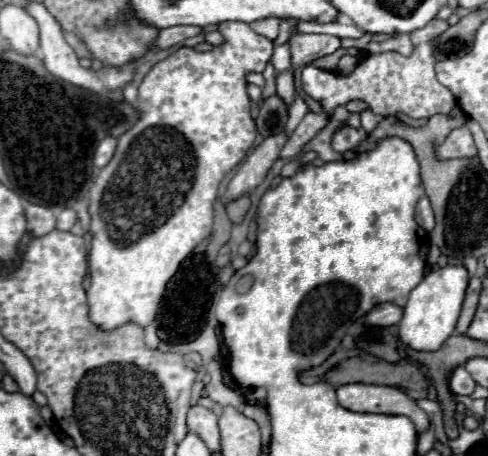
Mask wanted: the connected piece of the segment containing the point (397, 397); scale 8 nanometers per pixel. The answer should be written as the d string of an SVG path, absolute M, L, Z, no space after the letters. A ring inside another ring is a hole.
M340 385L336 389L338 403L348 411L358 413L382 413L382 415L404 415L408 417L418 433L428 431L430 419L428 415L412 401L406 393L396 387L382 387L382 385Z

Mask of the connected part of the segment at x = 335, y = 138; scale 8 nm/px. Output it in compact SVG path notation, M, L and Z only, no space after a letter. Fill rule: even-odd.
M342 125L334 135L332 135L332 149L338 153L344 153L352 147L356 147L362 141L362 133L350 125Z

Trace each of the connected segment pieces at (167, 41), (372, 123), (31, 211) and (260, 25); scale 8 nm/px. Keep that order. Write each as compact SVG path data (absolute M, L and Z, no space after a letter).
M176 25L176 27L162 29L158 39L156 39L156 47L154 49L168 49L168 47L180 43L182 39L194 37L198 33L202 33L202 27L194 27L194 25Z
M370 109L362 111L362 129L364 129L366 133L370 133L370 131L378 125L378 121L380 121L380 117L378 117L376 113L372 113Z
M32 203L26 205L26 221L28 221L28 229L34 235L46 235L56 227L56 217L52 209L44 205L32 205Z
M262 19L262 21L254 21L254 23L250 23L250 27L256 31L256 33L260 33L260 35L264 35L264 37L268 37L270 41L274 41L276 37L278 37L278 19Z

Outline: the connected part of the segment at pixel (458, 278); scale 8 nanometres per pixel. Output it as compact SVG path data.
M446 265L440 269L432 269L408 297L404 317L398 323L402 343L410 345L416 351L436 351L436 347L440 347L440 343L444 343L444 339L454 333L468 281L470 277L464 265Z

